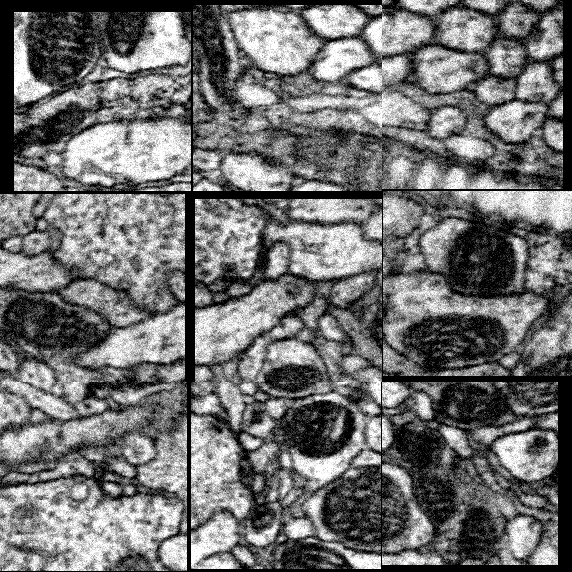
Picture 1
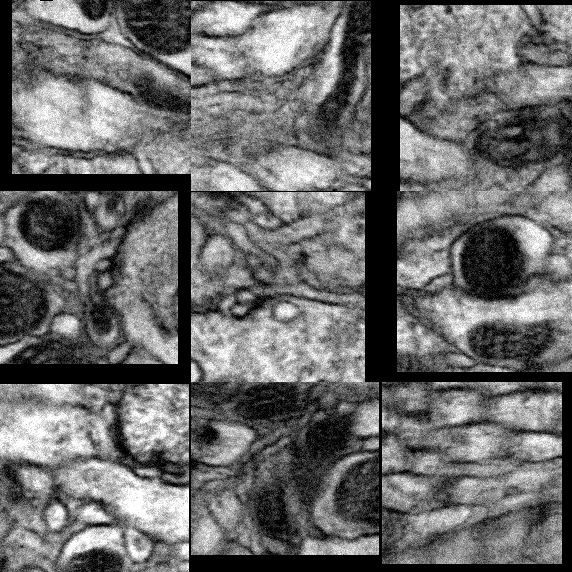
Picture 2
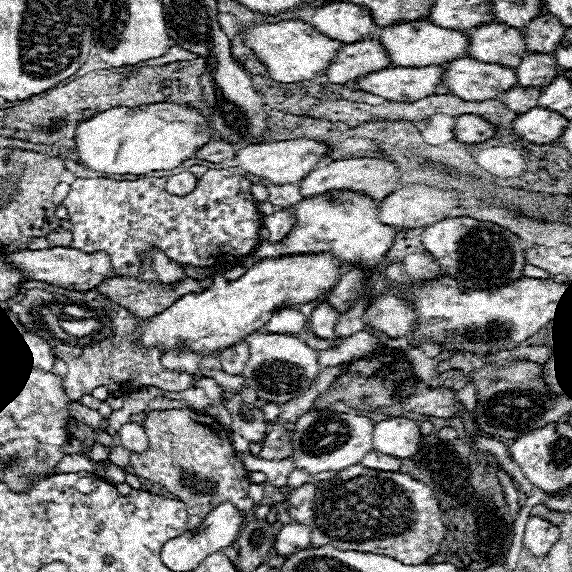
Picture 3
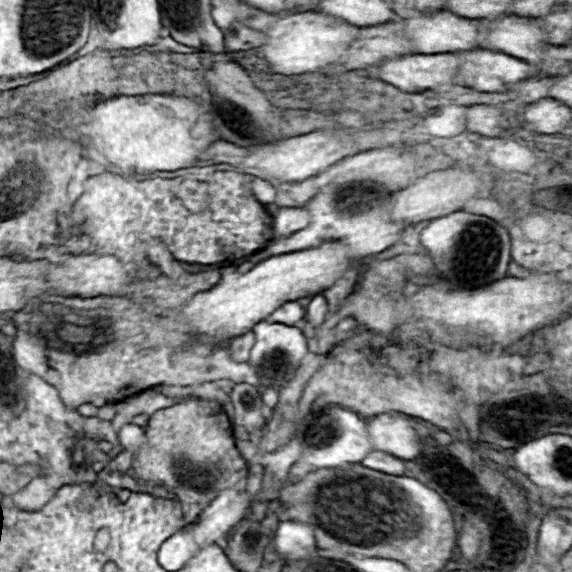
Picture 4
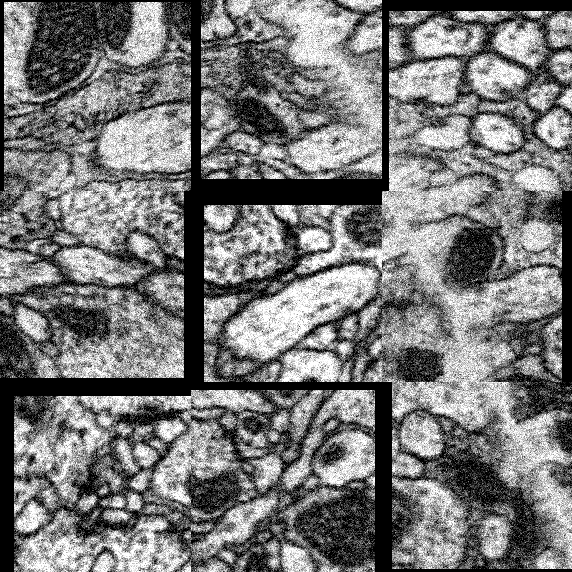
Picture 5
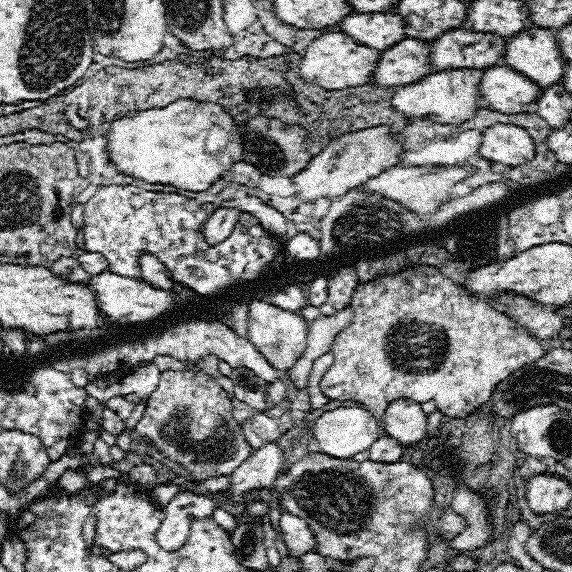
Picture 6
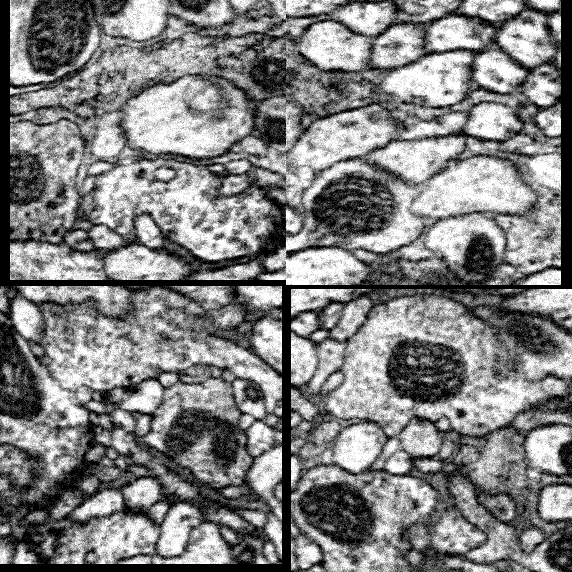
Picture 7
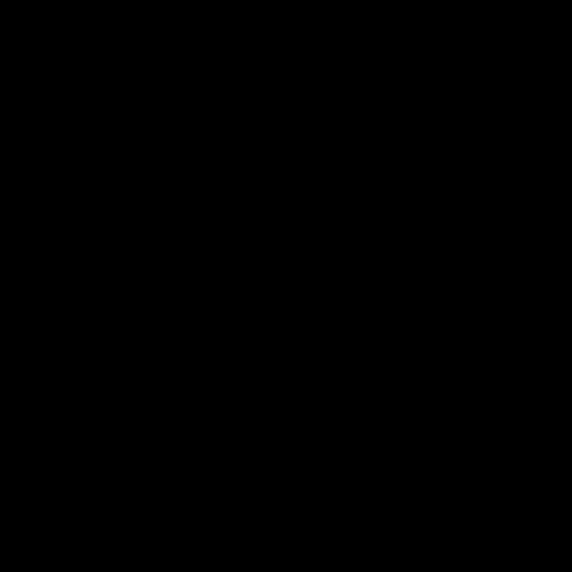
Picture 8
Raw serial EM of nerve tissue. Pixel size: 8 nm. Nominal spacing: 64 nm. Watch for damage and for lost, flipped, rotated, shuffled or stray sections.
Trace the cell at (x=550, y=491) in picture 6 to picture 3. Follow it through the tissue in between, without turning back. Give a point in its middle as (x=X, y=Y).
(x=540, y=536)

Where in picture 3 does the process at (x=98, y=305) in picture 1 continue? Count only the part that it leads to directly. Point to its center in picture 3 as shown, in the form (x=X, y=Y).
(x=147, y=301)

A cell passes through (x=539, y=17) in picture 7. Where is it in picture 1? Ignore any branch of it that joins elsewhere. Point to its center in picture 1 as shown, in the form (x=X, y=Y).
(x=465, y=30)

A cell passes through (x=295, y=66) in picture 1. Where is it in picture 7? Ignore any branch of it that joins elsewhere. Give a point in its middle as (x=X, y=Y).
(x=329, y=46)

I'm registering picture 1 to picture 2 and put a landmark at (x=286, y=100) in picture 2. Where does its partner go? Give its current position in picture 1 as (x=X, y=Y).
(x=280, y=103)

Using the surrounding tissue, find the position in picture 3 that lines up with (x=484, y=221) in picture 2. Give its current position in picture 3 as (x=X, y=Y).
(x=486, y=222)

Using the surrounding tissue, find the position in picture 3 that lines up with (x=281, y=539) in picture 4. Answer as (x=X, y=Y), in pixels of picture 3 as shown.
(x=281, y=543)

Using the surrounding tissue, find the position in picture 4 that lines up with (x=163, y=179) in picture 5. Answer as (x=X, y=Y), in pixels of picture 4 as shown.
(x=162, y=176)

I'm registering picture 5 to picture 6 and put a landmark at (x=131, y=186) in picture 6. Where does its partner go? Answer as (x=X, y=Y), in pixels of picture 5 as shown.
(x=127, y=176)

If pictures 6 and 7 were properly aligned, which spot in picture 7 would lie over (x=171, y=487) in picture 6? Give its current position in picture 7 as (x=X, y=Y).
(x=173, y=499)

